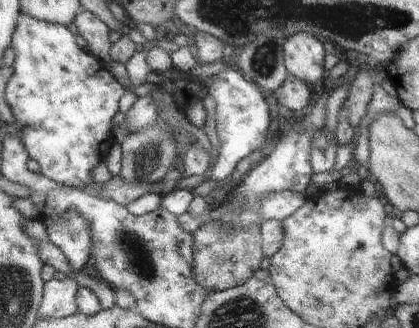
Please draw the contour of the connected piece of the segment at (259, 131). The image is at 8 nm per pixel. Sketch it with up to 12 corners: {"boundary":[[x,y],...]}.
{"boundary":[[230,67],[207,91],[217,149],[206,179],[229,177],[265,141],[263,91]]}

